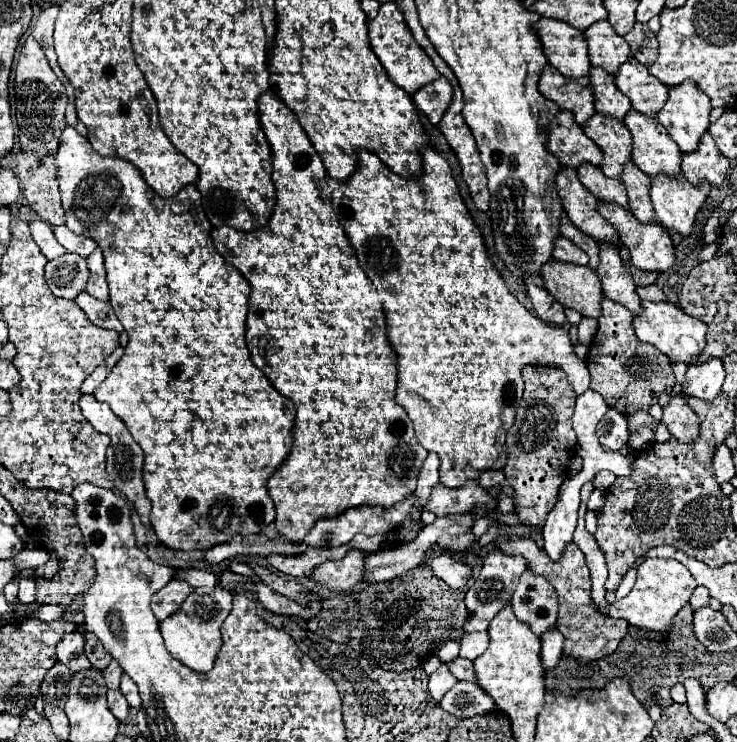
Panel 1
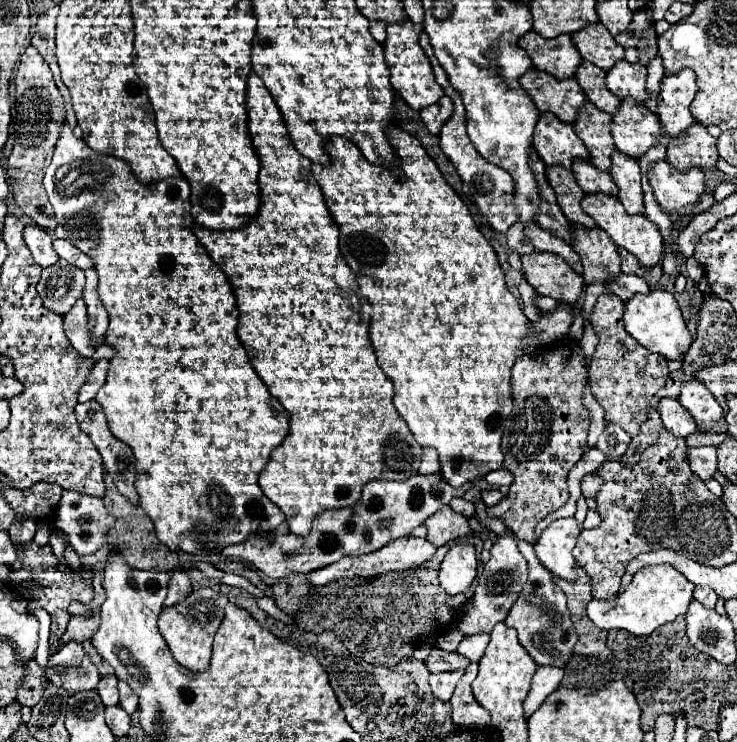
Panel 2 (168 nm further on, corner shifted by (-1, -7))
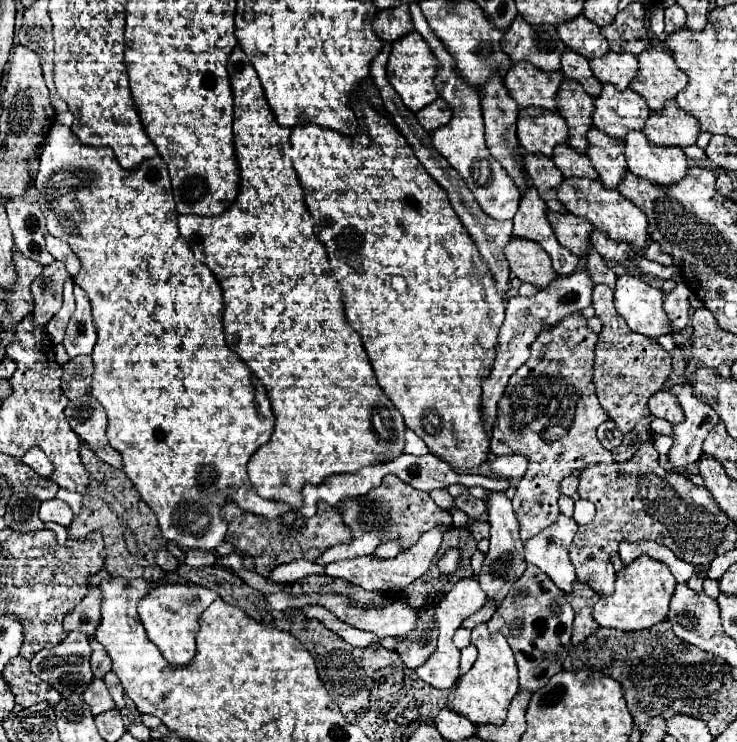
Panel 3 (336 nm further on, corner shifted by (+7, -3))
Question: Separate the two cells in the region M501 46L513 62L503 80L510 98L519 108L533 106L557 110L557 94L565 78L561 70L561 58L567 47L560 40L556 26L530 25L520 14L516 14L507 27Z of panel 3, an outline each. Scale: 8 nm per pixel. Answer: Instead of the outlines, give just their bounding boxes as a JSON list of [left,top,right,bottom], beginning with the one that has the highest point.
[[501,14,567,73],[503,61,564,111]]

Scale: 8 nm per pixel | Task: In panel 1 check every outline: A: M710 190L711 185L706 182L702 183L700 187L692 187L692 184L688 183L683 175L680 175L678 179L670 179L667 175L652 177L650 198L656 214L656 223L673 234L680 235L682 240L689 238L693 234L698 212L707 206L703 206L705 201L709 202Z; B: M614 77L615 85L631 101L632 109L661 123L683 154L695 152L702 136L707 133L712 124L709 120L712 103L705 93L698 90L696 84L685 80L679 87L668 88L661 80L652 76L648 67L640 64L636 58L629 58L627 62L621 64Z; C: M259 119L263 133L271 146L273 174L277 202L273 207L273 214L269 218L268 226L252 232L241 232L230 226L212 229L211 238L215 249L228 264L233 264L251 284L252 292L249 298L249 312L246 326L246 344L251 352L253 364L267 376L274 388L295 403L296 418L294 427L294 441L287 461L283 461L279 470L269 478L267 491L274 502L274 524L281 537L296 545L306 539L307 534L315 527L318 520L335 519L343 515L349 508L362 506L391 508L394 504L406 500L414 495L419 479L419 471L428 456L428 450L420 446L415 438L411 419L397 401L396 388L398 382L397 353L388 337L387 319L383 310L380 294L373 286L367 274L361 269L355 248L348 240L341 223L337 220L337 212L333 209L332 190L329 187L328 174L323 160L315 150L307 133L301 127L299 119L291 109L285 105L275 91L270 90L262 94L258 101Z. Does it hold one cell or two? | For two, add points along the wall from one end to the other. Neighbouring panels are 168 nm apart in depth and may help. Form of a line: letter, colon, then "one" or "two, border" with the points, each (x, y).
A: one
B: two, border (669, 88), (666, 101), (658, 110), (656, 118)
C: one

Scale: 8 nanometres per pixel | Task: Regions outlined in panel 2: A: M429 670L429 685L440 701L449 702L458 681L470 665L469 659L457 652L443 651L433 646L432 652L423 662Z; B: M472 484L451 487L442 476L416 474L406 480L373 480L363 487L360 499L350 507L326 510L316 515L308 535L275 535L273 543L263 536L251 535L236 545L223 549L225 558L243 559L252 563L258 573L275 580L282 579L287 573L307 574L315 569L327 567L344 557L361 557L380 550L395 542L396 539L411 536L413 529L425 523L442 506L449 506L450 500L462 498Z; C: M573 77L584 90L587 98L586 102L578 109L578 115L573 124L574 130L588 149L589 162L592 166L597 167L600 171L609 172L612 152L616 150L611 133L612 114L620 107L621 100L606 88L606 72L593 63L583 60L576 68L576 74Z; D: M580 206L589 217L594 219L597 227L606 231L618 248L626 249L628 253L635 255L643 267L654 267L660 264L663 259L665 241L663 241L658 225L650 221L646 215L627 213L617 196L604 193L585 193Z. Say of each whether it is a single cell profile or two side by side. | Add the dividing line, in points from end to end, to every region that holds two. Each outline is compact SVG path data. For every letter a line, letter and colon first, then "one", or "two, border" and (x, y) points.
A: two, border (464, 670), (456, 668), (430, 674)
B: one
C: two, border (587, 100), (589, 99), (600, 109), (611, 114)
D: one

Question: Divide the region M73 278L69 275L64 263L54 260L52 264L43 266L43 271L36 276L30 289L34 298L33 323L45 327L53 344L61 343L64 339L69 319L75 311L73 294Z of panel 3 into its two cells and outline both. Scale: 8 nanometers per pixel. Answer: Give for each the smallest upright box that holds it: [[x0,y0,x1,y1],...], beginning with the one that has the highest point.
[[30,260,71,327],[45,278,75,344]]

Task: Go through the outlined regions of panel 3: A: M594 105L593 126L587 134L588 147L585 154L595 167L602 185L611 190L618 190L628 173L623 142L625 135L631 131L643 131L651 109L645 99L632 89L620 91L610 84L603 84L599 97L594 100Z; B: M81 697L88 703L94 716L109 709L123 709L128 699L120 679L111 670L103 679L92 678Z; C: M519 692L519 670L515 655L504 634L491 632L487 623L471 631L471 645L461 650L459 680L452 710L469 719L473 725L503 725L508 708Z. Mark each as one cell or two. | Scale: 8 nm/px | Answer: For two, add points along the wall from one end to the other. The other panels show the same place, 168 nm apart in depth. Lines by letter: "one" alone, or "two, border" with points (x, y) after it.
A: two, border (592, 126), (595, 126), (609, 136), (622, 140)
B: two, border (103, 679), (109, 693), (116, 707)
C: two, border (471, 644), (476, 649), (475, 661), (466, 672), (459, 676)

